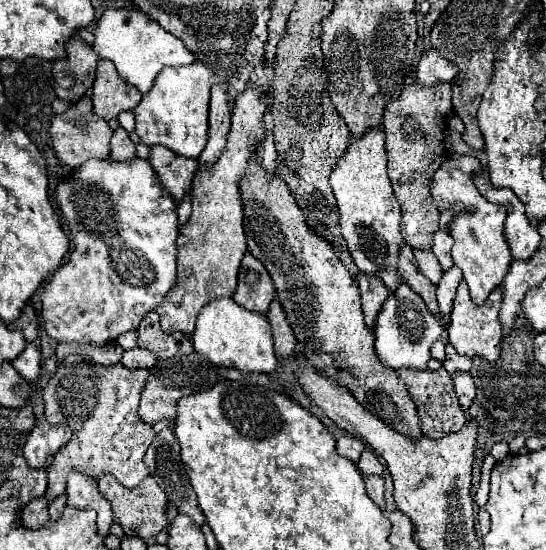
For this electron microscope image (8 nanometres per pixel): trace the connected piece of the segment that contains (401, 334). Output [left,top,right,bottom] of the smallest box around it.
[374,284,442,370]

